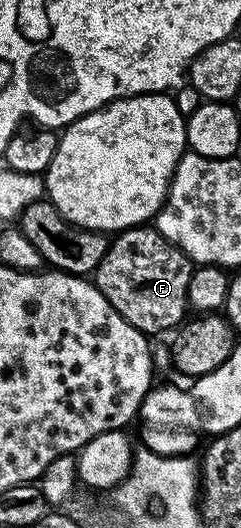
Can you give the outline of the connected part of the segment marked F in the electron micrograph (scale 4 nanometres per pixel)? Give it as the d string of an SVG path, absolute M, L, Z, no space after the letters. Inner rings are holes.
M143 228L140 230L118 231L110 239L107 255L101 260L101 264L97 264L93 281L95 287L105 296L105 300L109 300L109 304L113 304L113 308L117 308L117 312L125 321L133 324L133 328L137 328L143 334L154 336L154 334L163 334L166 330L172 329L171 331L174 331L184 321L185 315L183 313L188 313L189 310L187 293L189 292L189 280L191 279L193 263L168 238L163 237L158 232L148 230ZM139 238L143 242L147 242L147 255L140 262Z

